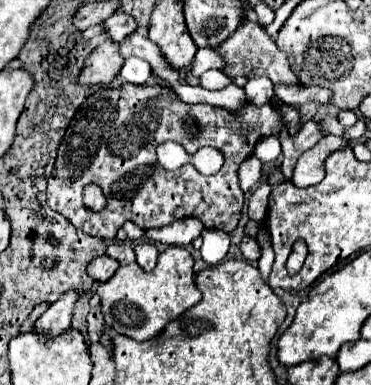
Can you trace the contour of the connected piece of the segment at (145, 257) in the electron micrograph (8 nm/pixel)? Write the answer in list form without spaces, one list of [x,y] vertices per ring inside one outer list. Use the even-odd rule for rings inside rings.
[[[137,244],[135,248],[135,262],[143,268],[143,270],[153,270],[155,264],[157,264],[157,256],[159,256],[159,250],[153,246],[153,244]]]

